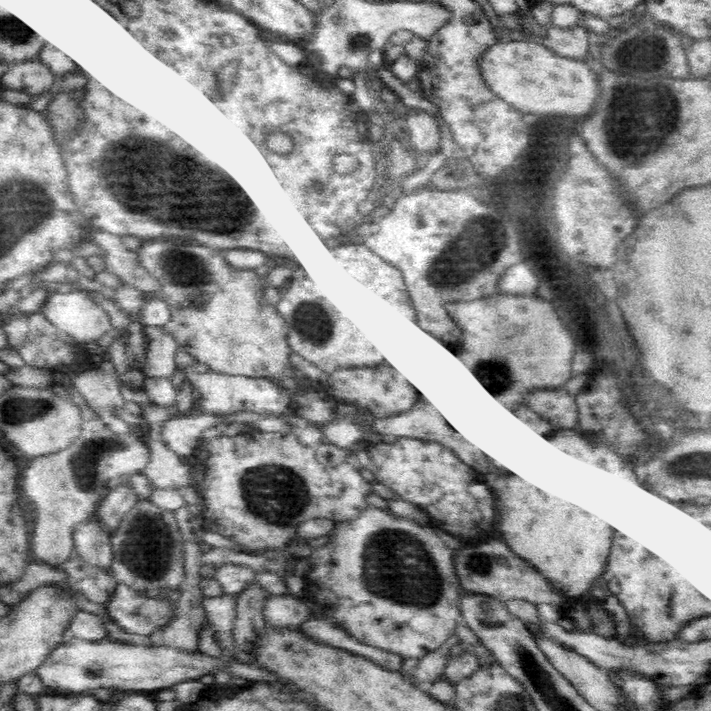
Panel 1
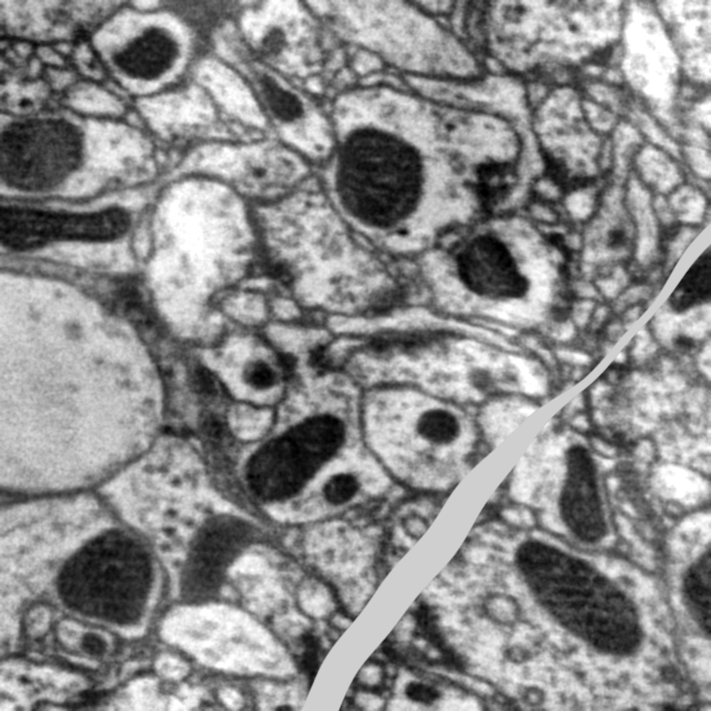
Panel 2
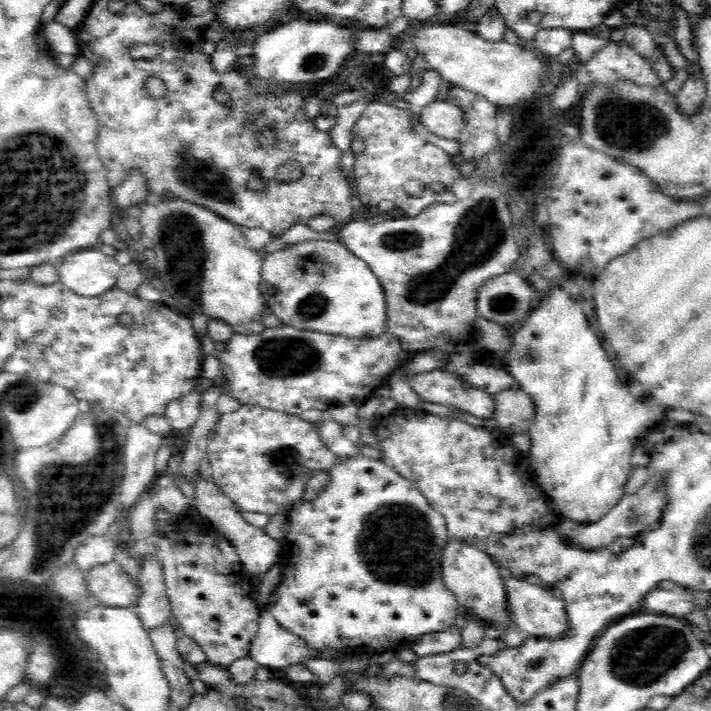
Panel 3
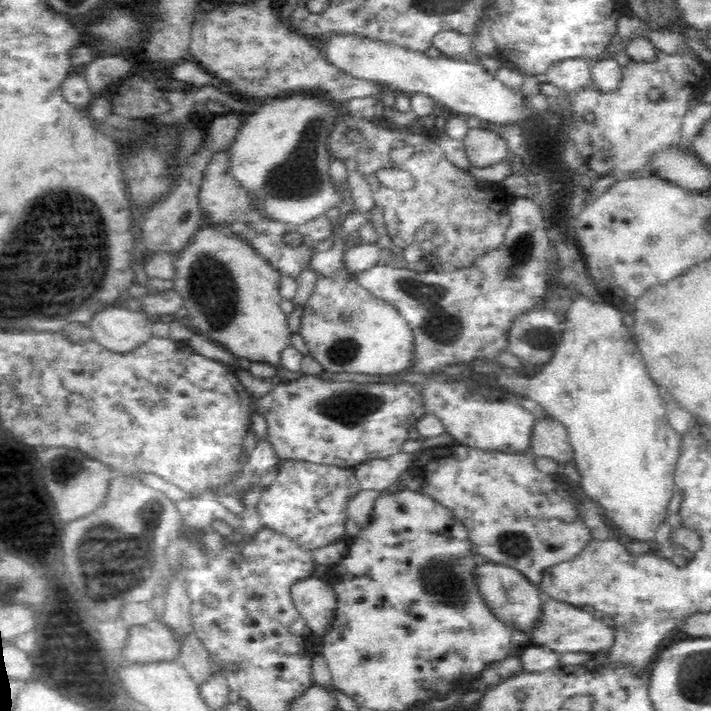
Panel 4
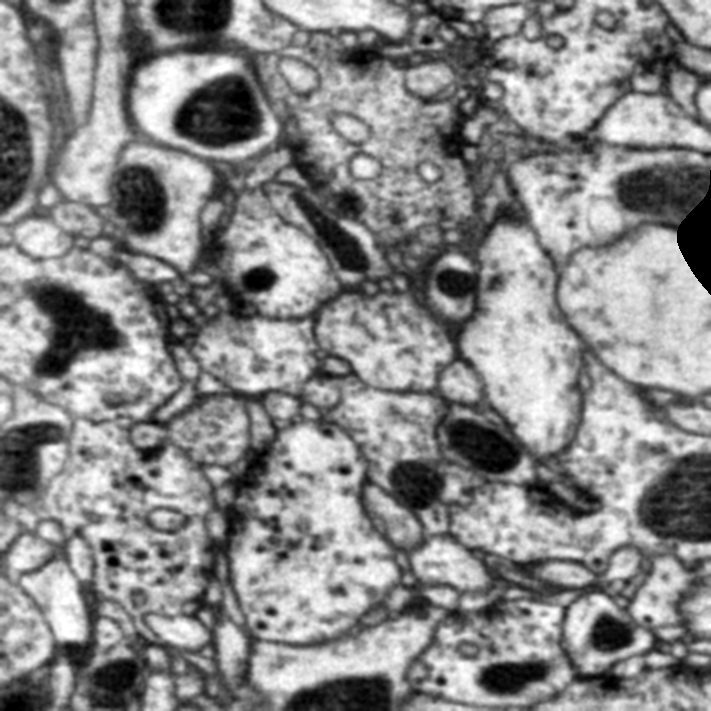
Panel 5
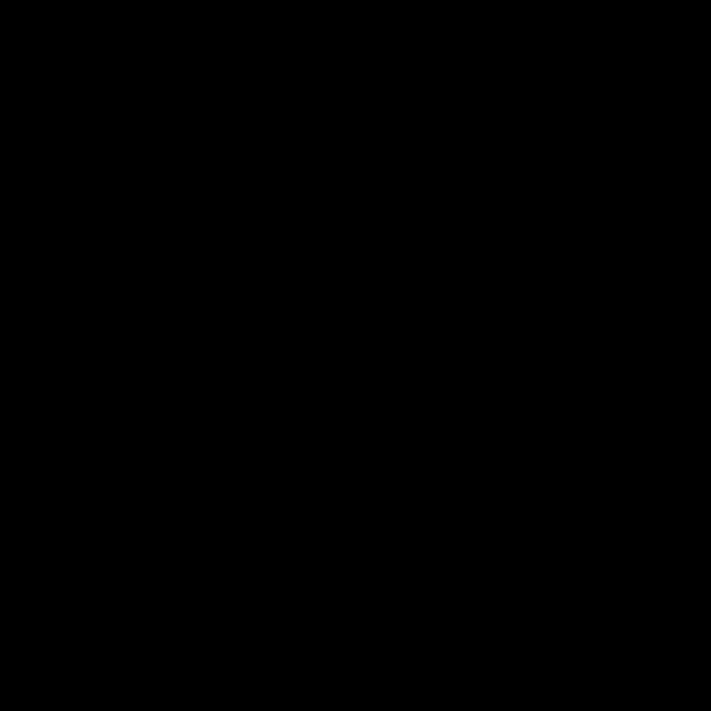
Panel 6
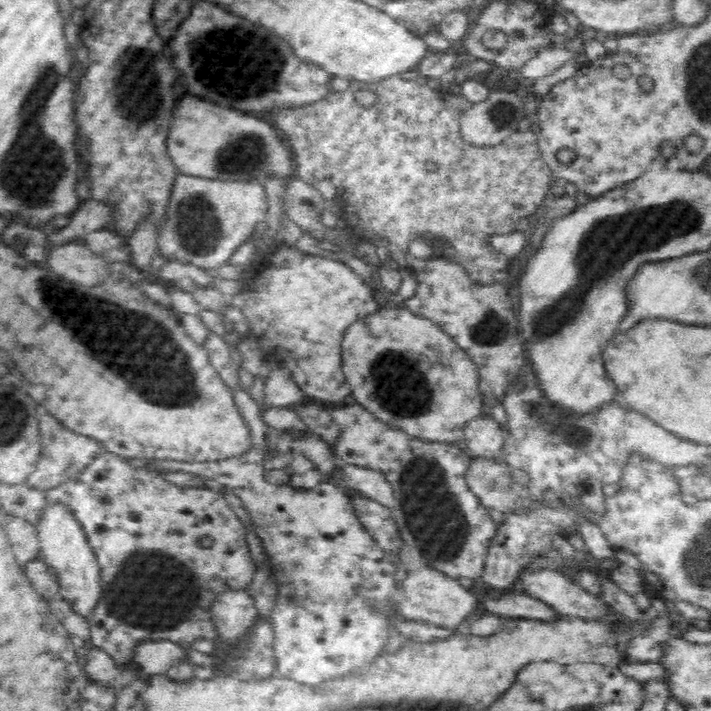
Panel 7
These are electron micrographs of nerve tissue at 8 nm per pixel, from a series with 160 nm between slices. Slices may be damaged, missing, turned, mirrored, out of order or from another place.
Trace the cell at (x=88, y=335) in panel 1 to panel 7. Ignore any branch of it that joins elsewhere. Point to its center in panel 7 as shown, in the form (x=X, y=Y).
(x=72, y=261)

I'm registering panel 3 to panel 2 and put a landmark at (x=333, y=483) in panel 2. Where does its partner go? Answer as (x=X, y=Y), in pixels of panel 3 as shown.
(x=414, y=242)

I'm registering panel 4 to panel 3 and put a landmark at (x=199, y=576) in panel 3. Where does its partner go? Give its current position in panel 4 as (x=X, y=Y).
(x=254, y=635)

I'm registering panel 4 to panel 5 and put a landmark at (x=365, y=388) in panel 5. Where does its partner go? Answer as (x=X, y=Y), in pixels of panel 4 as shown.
(x=453, y=446)

